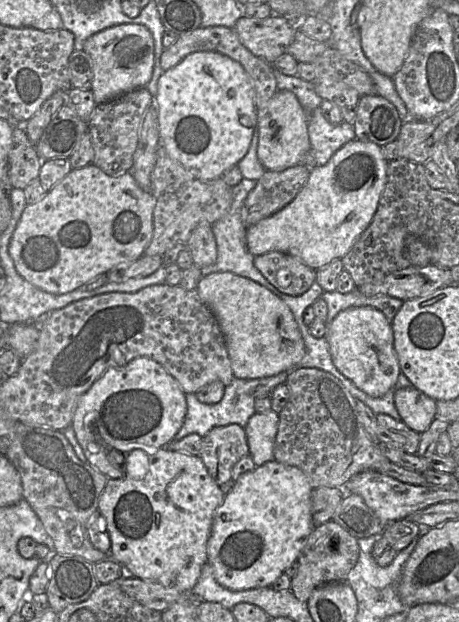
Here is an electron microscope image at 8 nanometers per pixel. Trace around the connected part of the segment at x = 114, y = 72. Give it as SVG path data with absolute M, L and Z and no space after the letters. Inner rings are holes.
M120 24L90 36L83 50L93 61L91 91L96 104L102 104L126 92L146 87L154 66L154 40L147 27L141 24Z

